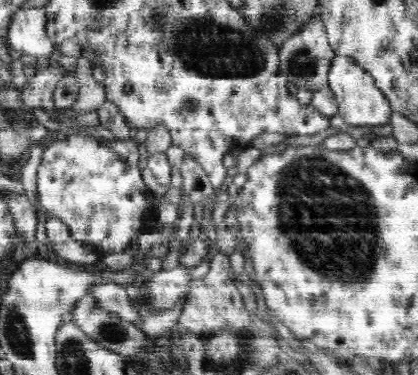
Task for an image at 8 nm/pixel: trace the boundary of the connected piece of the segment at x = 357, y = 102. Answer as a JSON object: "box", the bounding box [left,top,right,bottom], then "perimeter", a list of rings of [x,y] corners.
{"box":[328,55,391,126],"perimeter":[[[335,55],[330,71],[328,72],[328,85],[338,102],[338,114],[350,126],[381,126],[389,123],[391,103],[387,96],[377,88],[373,77],[361,68],[353,59]]]}

